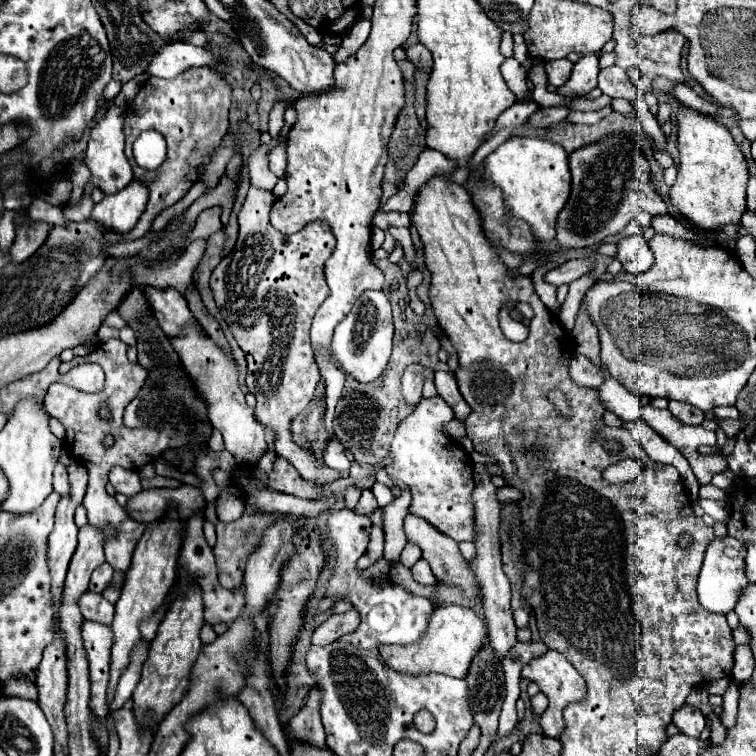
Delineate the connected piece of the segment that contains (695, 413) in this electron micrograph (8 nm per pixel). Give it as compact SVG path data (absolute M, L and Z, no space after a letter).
M669 402L669 412L683 424L701 424L705 420L699 408L691 404L683 404L683 402Z

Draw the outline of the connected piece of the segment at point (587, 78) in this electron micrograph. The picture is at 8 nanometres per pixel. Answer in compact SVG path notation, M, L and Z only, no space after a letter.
M587 52L579 58L579 62L573 66L569 82L559 88L559 94L579 94L585 96L593 88L597 88L597 74L599 74L599 56L595 52Z

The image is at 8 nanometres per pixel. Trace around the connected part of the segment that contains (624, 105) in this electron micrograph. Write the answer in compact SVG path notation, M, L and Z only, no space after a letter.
M613 100L613 102L611 102L611 106L613 106L617 112L625 114L627 118L637 118L637 112L635 112L633 104L631 104L631 102L627 102L627 100Z

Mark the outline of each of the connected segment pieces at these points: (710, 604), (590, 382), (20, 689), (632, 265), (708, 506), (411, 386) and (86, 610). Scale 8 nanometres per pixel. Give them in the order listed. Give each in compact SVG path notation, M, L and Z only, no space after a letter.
M733 536L715 538L705 552L703 568L697 580L697 596L701 606L713 614L729 614L739 602L739 596L747 584L749 580L745 574L745 544Z
M575 354L569 362L569 376L577 384L591 386L591 388L597 388L603 380L603 374L599 372L599 368L595 368L595 364L591 364L585 356L579 356L579 354Z
M7 680L7 684L3 686L3 692L7 696L21 696L21 698L37 700L35 684L31 680Z
M643 234L623 238L619 240L617 260L623 264L623 268L631 274L645 274L653 266L653 252L647 246L647 240Z
M697 500L697 504L705 510L705 514L709 514L711 518L719 520L719 522L727 522L729 518L729 508L727 502L717 502L717 500Z
M421 364L407 366L401 378L401 394L405 404L417 406L421 400L421 388L423 388L423 366Z
M87 590L87 592L83 592L79 596L77 604L79 604L79 610L81 610L85 620L111 624L111 620L113 620L113 606L101 594L95 594L95 592Z

